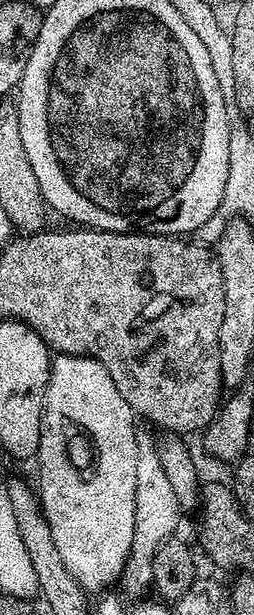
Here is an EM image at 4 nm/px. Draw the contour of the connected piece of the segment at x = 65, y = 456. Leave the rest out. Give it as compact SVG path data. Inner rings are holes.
M58 354L51 361L50 383L42 409L42 435L36 455L36 493L42 508L48 508L48 500L90 502L84 504L84 510L78 514L68 518L62 516L60 522L46 522L67 573L87 592L109 591L113 587L110 585L121 579L125 562L132 551L140 437L139 431L134 431L134 422L136 415L133 408L124 396L120 396L116 384L112 384L112 376L108 376L108 368L104 368L104 364L84 354ZM84 462L86 478L78 470ZM102 484L118 484L118 496L114 494L116 488L106 490ZM122 488L126 488L126 492ZM116 506L122 506L122 512Z

